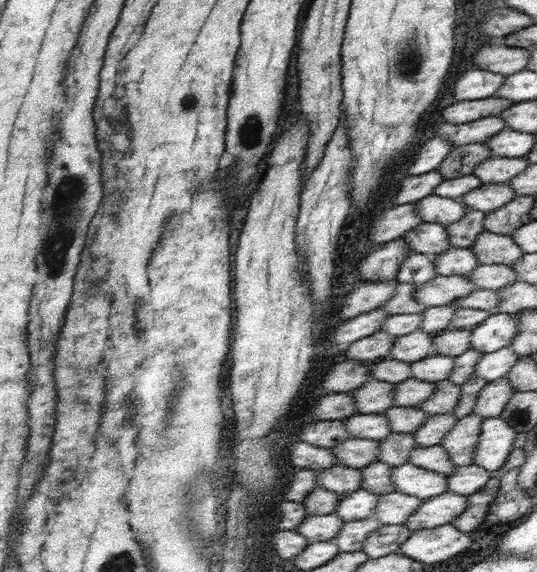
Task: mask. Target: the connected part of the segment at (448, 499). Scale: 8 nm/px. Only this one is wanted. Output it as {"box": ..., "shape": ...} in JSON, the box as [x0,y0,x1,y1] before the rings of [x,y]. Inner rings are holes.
{"box":[405,492,468,531],"shape":[[[452,492],[422,500],[421,507],[409,516],[405,526],[412,531],[449,524],[468,506],[467,497]]]}

